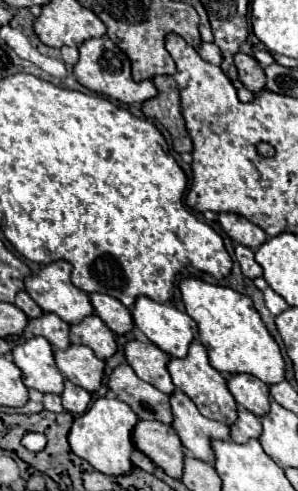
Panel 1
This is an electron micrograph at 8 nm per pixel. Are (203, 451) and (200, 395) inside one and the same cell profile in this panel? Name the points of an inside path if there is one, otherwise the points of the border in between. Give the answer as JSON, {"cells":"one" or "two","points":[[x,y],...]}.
{"cells":"two","points":[[176,388],[183,391],[195,403],[203,417],[220,421],[229,426]]}

